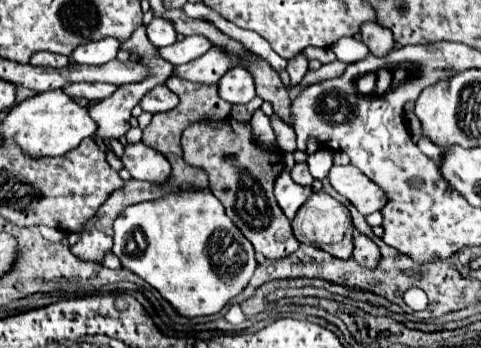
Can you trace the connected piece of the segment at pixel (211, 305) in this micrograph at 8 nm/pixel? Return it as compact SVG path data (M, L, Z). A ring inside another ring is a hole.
M184 189L176 193L166 193L152 201L142 201L126 207L118 219L114 221L114 247L112 251L118 255L122 267L140 275L146 283L162 293L172 307L186 317L200 317L218 313L230 299L234 299L250 281L256 259L252 243L240 233L240 229L232 223L232 219L224 213L224 205L214 197L210 189ZM224 243L238 243L242 253L242 263L234 269L224 265Z

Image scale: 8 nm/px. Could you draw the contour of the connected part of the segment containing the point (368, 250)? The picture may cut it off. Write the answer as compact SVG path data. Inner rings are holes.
M358 233L354 237L354 253L352 253L352 257L356 257L356 261L360 265L364 265L364 267L376 267L378 259L380 259L380 249L368 235Z

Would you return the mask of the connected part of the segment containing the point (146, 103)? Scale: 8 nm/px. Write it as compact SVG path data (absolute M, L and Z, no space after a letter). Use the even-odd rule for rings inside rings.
M166 85L154 87L152 91L148 91L144 95L144 99L140 101L140 107L148 113L160 113L160 111L170 111L178 105L178 95L172 93Z

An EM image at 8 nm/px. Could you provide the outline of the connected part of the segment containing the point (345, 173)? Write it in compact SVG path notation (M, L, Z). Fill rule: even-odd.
M334 165L328 173L328 179L332 187L340 195L344 195L350 203L354 203L362 215L380 211L386 203L384 191L376 187L376 183L372 183L360 169L352 165L344 165L344 167Z

